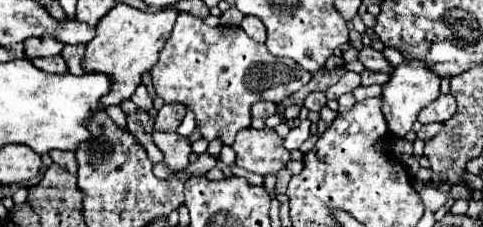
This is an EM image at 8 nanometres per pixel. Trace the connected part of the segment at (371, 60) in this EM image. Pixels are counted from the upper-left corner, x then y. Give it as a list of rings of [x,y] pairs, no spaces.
[[[363,46],[359,50],[359,62],[365,66],[365,70],[381,70],[381,72],[387,72],[387,74],[393,72],[393,68],[383,58],[383,54],[379,50],[375,50],[375,48]]]

